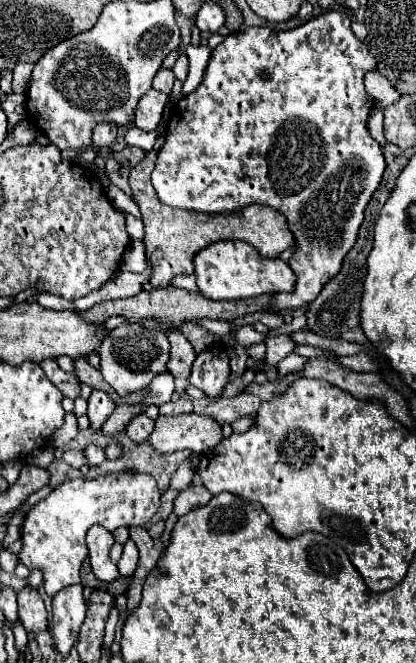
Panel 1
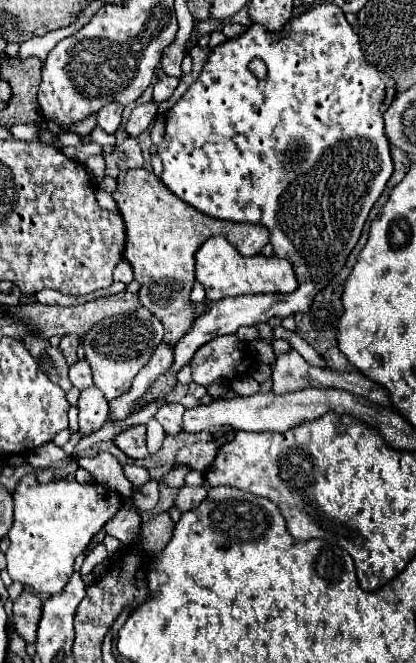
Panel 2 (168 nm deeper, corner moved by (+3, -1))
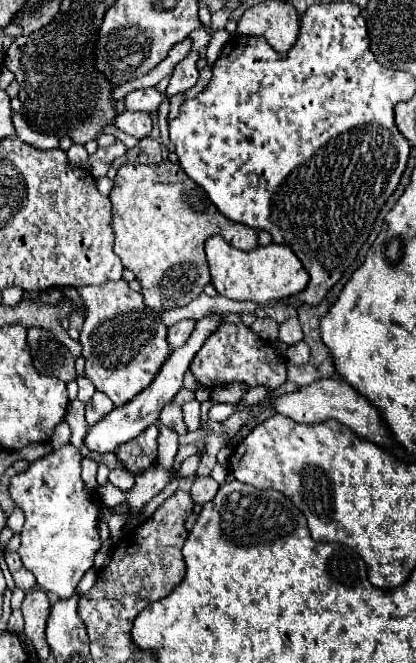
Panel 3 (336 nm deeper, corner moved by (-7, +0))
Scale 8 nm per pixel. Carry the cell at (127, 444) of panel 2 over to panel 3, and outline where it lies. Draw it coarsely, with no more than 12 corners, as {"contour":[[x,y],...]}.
{"contour":[[150,426],[116,454],[132,474],[156,462],[158,428]]}

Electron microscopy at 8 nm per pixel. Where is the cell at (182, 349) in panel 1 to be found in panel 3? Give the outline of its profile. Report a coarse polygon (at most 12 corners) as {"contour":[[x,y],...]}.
{"contour":[[124,164],[114,250],[158,314],[210,284],[204,242],[258,230],[178,164]]}

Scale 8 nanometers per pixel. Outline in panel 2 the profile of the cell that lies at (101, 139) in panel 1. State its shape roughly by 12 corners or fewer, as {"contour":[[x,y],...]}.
{"contour":[[106,105],[98,111],[98,127],[116,133],[124,105]]}

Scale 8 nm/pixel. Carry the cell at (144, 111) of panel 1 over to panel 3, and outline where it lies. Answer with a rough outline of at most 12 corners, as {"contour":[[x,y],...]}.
{"contour":[[124,112],[114,120],[122,132],[138,138],[150,136],[148,112]]}

